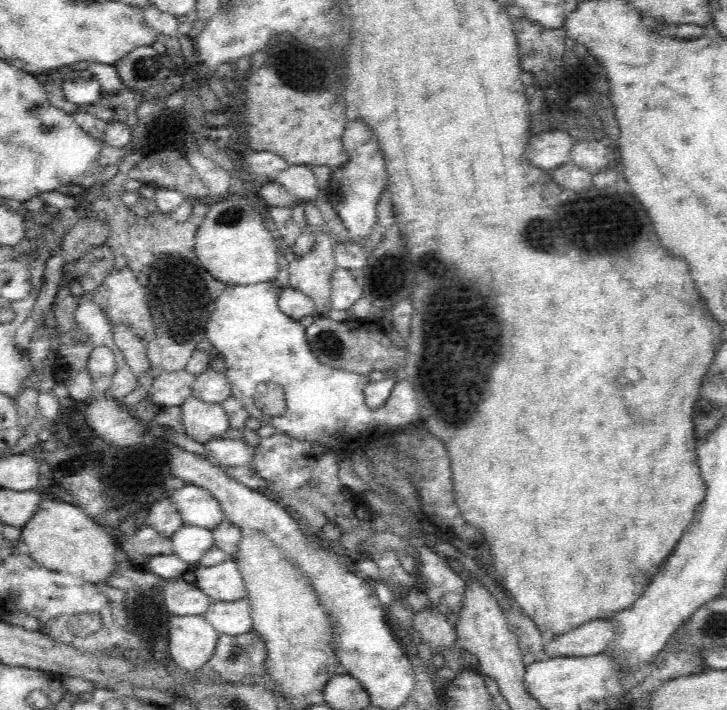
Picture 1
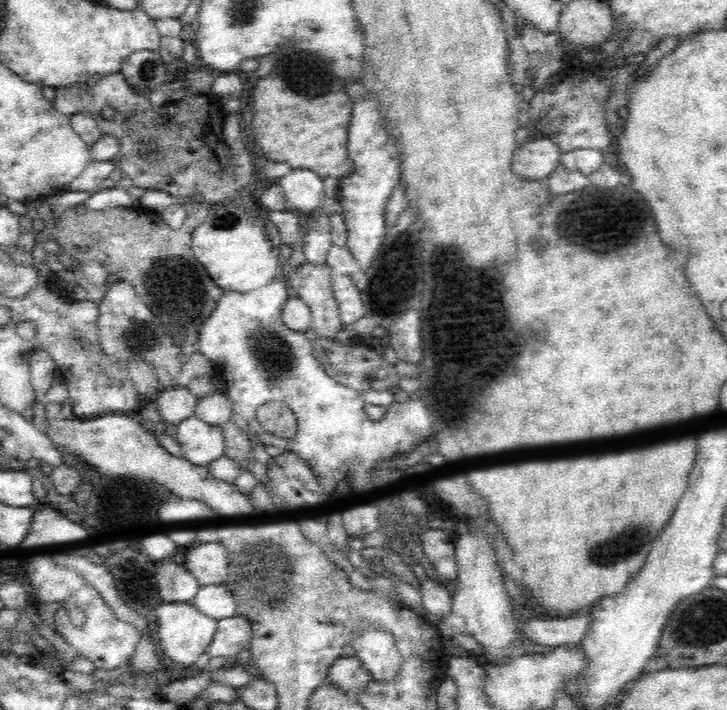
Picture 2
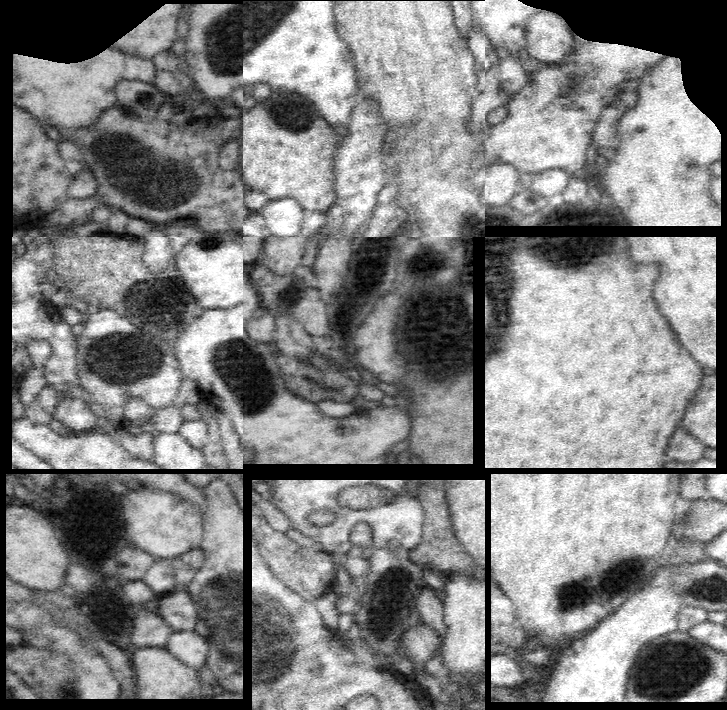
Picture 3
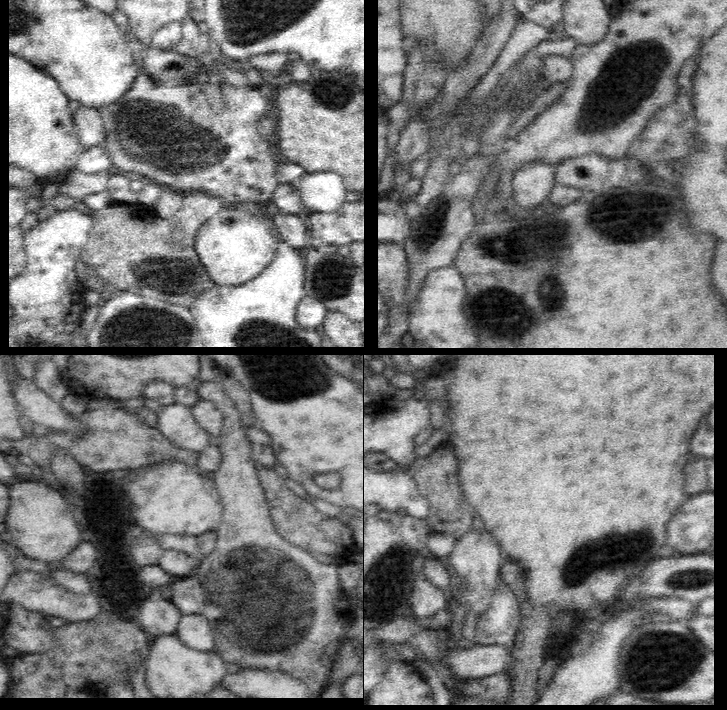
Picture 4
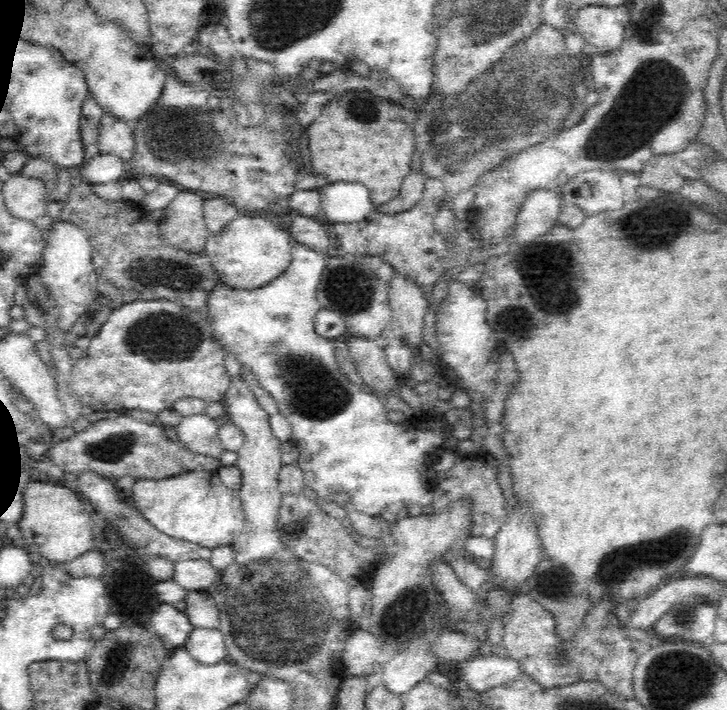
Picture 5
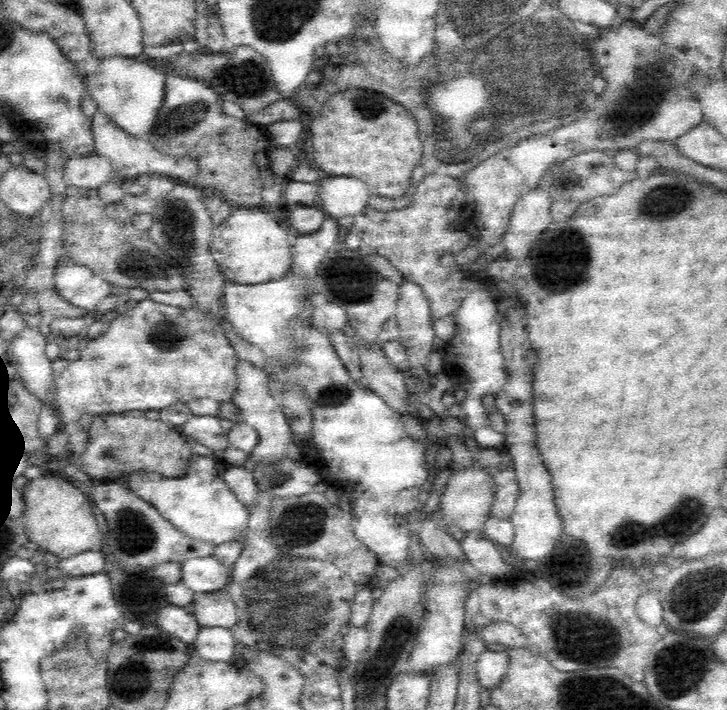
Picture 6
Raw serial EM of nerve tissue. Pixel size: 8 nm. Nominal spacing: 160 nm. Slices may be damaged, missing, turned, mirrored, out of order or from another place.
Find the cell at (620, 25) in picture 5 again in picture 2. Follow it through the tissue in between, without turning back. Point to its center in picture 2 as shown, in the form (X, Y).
(587, 21)

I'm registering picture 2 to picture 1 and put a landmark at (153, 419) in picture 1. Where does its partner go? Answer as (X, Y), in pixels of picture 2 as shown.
(156, 436)

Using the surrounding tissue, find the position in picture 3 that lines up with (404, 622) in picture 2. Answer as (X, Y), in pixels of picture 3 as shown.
(387, 683)

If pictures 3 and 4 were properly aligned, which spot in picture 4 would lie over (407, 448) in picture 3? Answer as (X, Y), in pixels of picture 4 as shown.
(430, 439)

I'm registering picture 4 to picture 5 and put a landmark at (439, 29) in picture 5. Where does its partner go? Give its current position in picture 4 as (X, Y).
(416, 16)

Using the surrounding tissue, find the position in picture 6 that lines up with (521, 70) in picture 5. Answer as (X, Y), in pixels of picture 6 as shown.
(519, 59)

